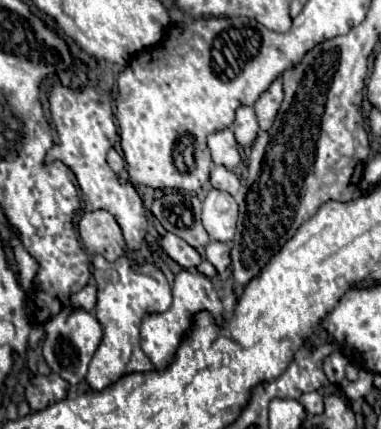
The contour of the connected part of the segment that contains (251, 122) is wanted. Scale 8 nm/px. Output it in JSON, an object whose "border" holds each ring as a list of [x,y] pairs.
{"border":[[[239,107],[237,109],[231,131],[235,133],[235,139],[241,147],[249,147],[255,141],[259,125],[257,125],[257,117],[255,117],[253,107]]]}

